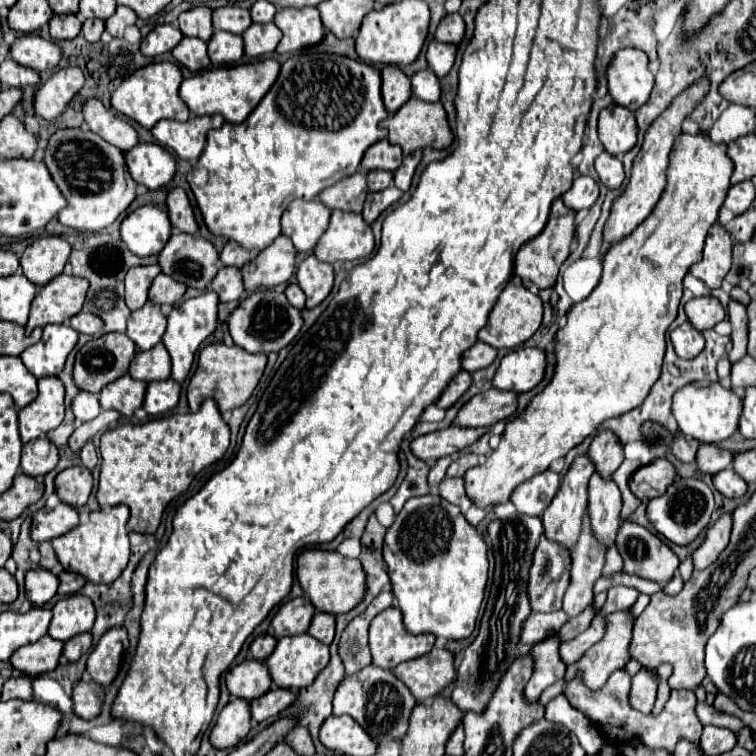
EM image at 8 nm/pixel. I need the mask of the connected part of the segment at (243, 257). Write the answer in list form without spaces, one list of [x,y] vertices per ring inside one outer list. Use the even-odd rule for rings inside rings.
[[[228,241],[226,247],[224,247],[222,253],[220,253],[220,261],[222,261],[222,265],[242,267],[242,265],[246,265],[248,261],[252,261],[256,255],[258,255],[256,249],[254,249],[254,251],[246,251],[246,249],[242,249],[240,245],[236,245],[234,241]]]

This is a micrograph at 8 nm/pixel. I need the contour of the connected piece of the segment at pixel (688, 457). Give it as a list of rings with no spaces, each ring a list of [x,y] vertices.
[[[680,435],[678,441],[676,441],[676,445],[672,447],[672,453],[674,453],[680,461],[684,461],[684,463],[692,463],[692,461],[696,461],[696,451],[698,451],[698,447],[700,447],[698,441],[686,439],[684,435]]]

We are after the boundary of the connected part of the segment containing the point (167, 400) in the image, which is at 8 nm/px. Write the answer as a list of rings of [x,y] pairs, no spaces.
[[[164,379],[164,381],[150,381],[146,399],[144,399],[144,409],[148,415],[160,415],[176,407],[180,397],[180,383],[174,379]]]

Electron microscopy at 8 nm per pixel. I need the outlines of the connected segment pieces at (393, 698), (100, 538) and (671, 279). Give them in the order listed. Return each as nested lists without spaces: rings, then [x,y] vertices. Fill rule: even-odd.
[[[368,665],[352,677],[346,677],[334,695],[334,715],[350,715],[354,717],[372,737],[380,737],[380,741],[402,739],[408,729],[408,717],[412,707],[416,705],[406,685],[398,681],[392,671]]]
[[[126,505],[98,509],[90,513],[90,519],[86,523],[80,523],[78,527],[74,527],[74,531],[68,531],[66,535],[56,537],[52,545],[62,567],[66,571],[80,573],[92,583],[116,581],[120,573],[126,569],[128,557],[130,557],[130,541],[128,541],[128,531],[126,531],[128,515],[130,511]]]
[[[682,133],[678,137],[670,157],[668,185],[658,205],[628,237],[608,249],[604,255],[604,271],[600,283],[594,287],[588,299],[570,307],[566,325],[558,329],[554,345],[556,365],[550,383],[528,403],[520,415],[506,423],[500,445],[486,457],[486,461],[466,471],[466,495],[470,501],[474,501],[472,505],[488,509],[506,503],[520,483],[546,471],[552,461],[564,457],[588,435],[594,435],[600,423],[610,417],[618,417],[644,401],[650,387],[660,377],[666,351],[664,335],[678,313],[684,291],[682,279],[688,269],[702,259],[706,233],[716,223],[718,211],[730,187],[732,165],[734,163],[726,155],[726,145],[716,145],[702,133]]]

